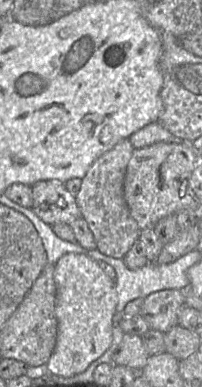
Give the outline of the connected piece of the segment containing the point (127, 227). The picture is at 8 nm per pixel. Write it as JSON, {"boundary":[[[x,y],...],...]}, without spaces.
{"boundary":[[[126,138],[110,151],[100,156],[82,178],[76,201],[90,230],[94,235],[97,249],[110,257],[123,258],[136,240],[140,228],[132,217],[124,198],[124,179],[134,147]]]}

